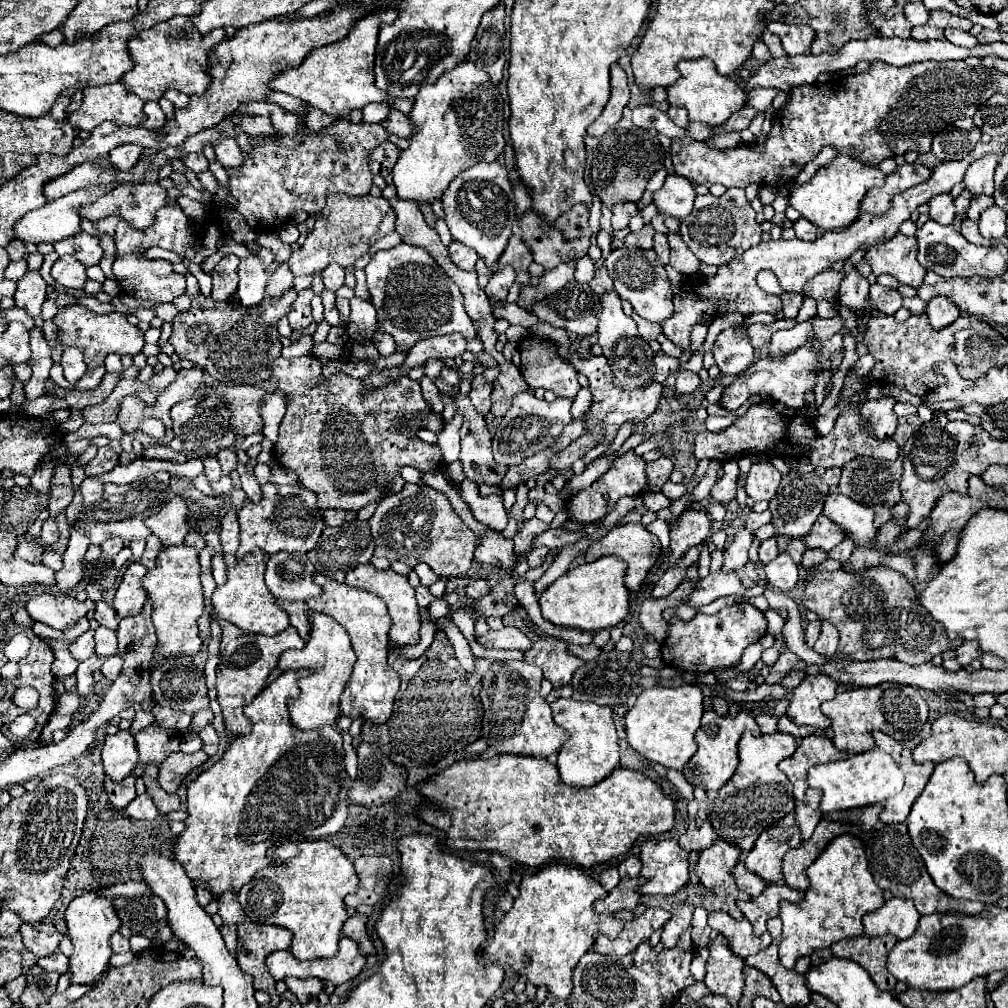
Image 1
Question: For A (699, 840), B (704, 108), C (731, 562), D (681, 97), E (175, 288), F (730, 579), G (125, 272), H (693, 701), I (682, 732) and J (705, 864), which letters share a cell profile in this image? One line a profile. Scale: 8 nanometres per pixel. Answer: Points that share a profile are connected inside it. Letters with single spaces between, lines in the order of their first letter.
A
B D
C
E G
F
H I
J

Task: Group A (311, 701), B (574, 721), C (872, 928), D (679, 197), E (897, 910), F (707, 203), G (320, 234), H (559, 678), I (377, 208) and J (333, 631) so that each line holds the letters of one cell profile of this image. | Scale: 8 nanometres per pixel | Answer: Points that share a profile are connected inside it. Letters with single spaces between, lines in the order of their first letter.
A J
B
C E
D
F
G I
H

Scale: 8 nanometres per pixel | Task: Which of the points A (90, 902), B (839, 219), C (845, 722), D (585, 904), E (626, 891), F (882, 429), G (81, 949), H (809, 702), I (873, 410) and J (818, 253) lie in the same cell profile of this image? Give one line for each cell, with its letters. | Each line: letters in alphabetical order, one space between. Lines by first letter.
A G
B
C
D
E
F I
H
J

